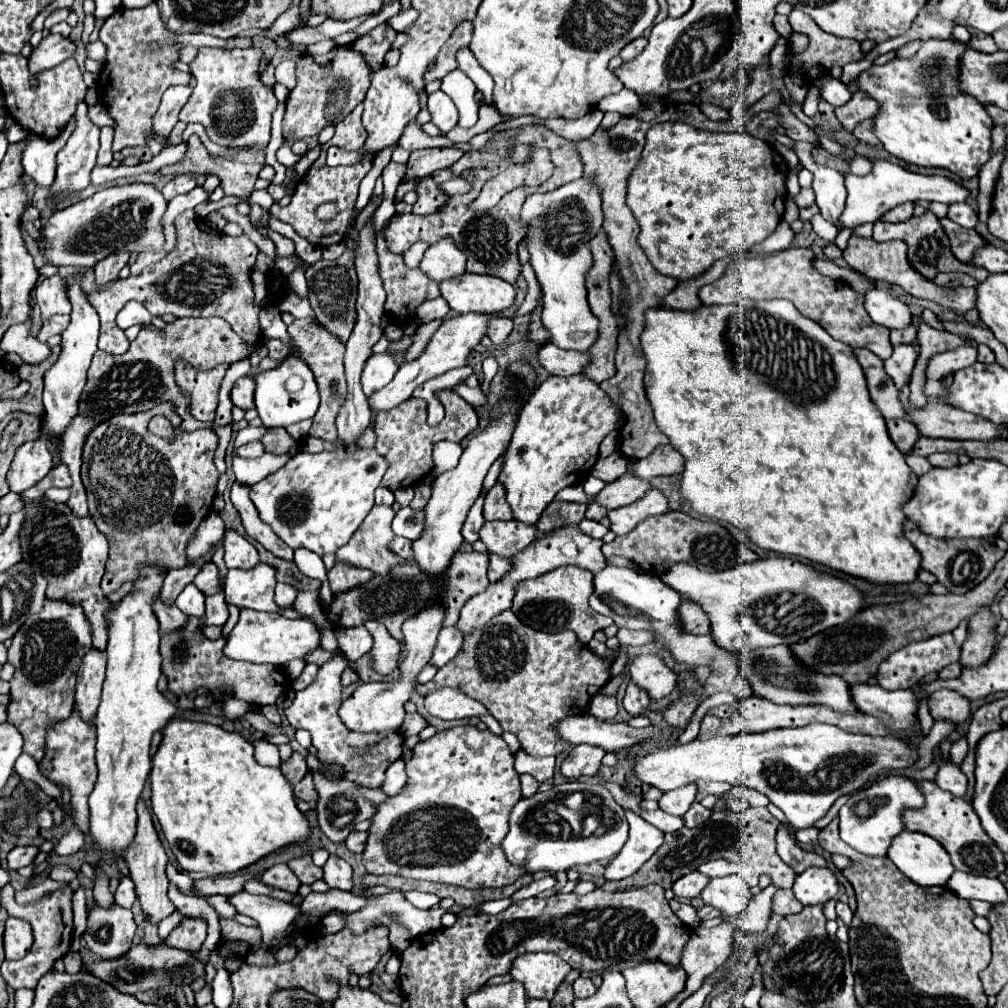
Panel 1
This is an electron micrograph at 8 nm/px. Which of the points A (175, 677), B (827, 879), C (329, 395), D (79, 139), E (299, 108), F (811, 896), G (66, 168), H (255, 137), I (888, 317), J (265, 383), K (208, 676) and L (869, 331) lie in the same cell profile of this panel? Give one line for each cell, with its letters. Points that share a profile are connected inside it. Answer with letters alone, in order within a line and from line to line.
A K
B F
C
D G
E
H
I
J
L

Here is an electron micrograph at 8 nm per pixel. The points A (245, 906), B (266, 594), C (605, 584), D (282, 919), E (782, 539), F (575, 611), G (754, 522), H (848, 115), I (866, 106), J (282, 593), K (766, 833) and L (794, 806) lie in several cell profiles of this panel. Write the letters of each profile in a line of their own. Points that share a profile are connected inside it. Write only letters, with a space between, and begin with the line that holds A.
A D
B
C
E G
F
H I
J
K
L

